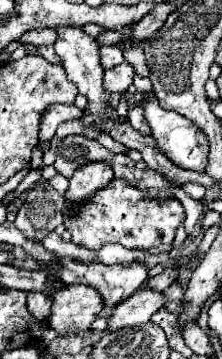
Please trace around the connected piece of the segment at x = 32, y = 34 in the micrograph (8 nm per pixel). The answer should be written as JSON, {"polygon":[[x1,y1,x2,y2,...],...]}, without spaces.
{"polygon":[[33,29,33,31,27,31,23,37,19,37,19,43,41,47,41,45,53,45,55,37,57,37,55,29]]}

